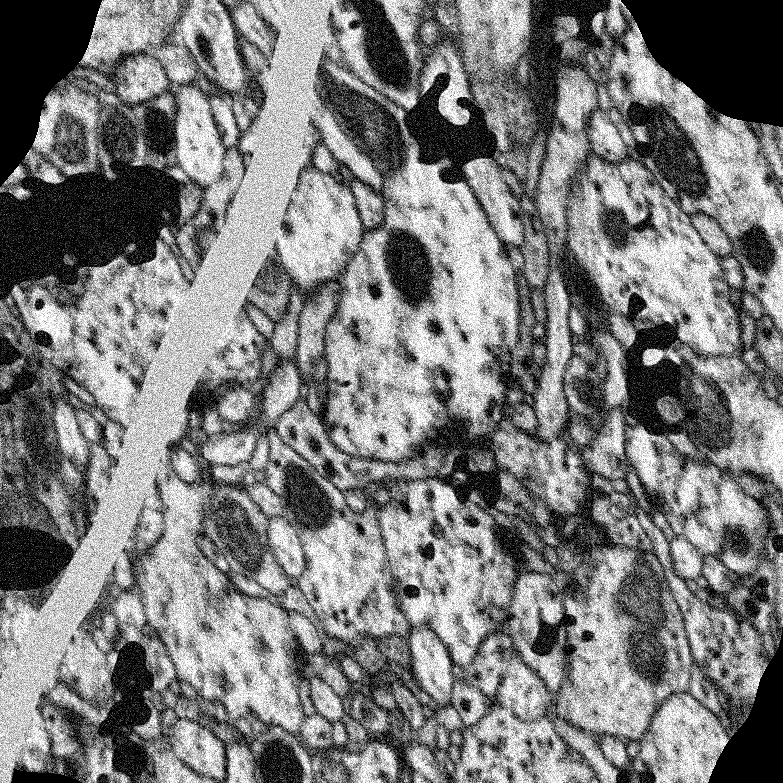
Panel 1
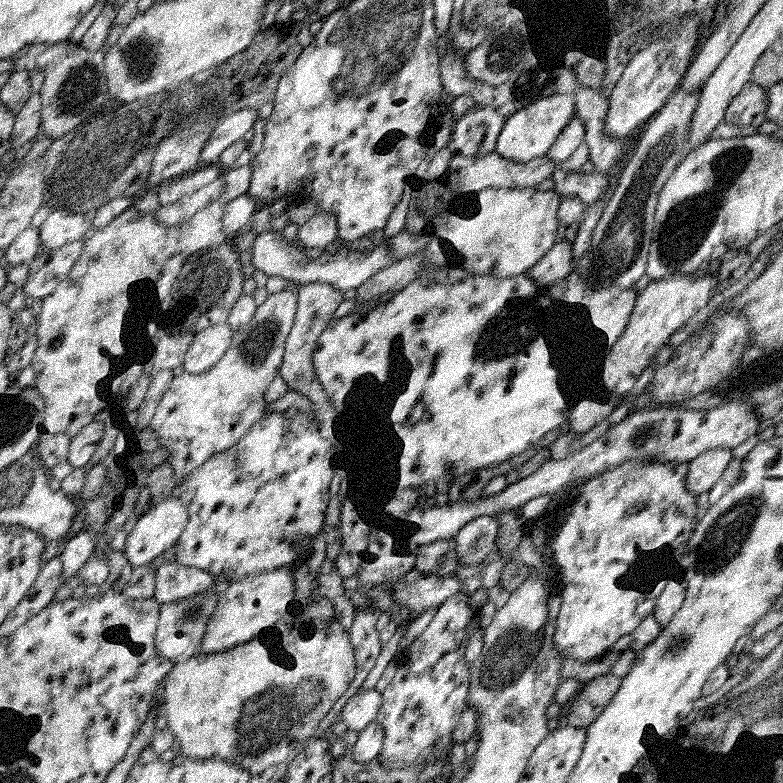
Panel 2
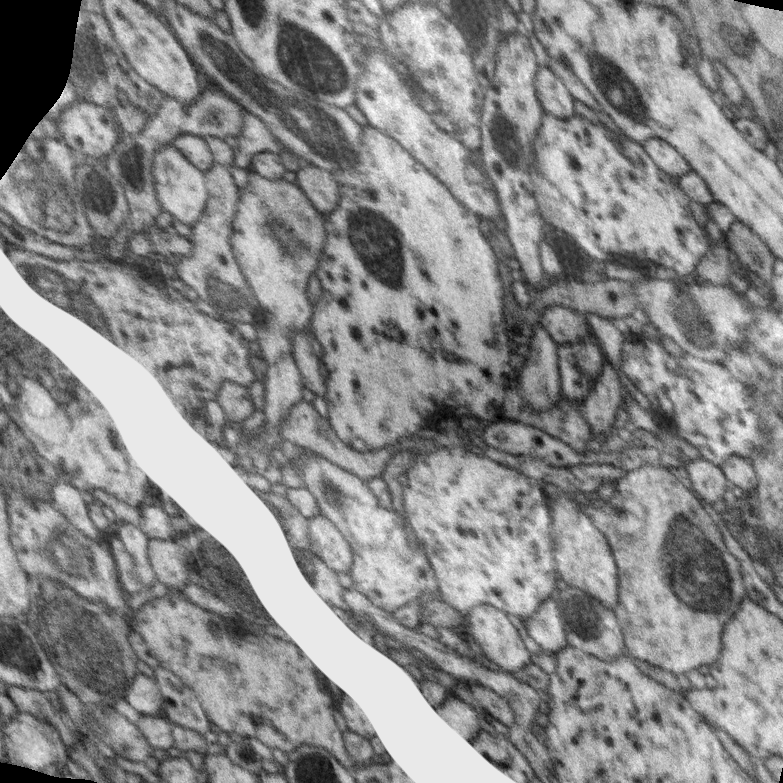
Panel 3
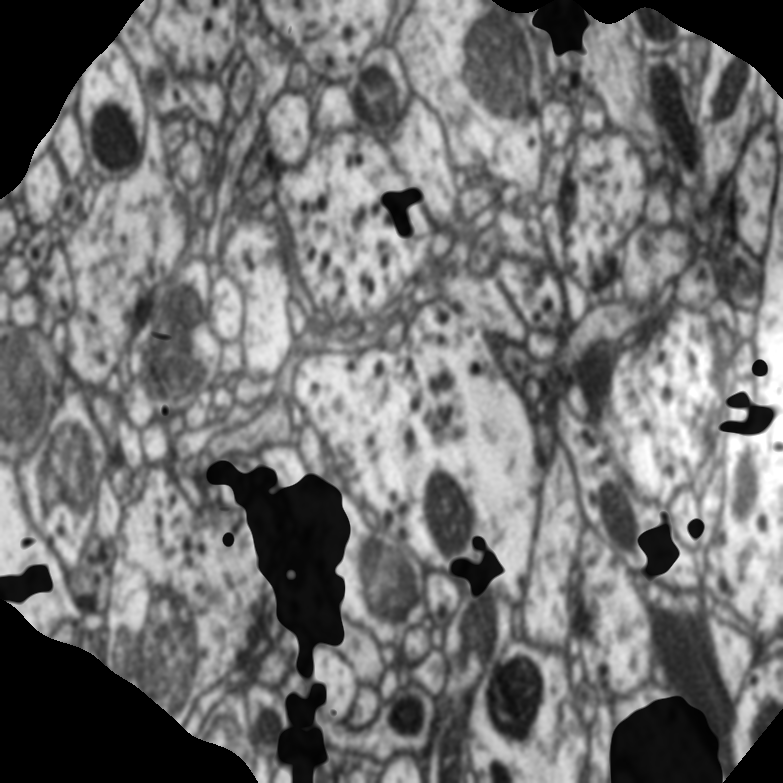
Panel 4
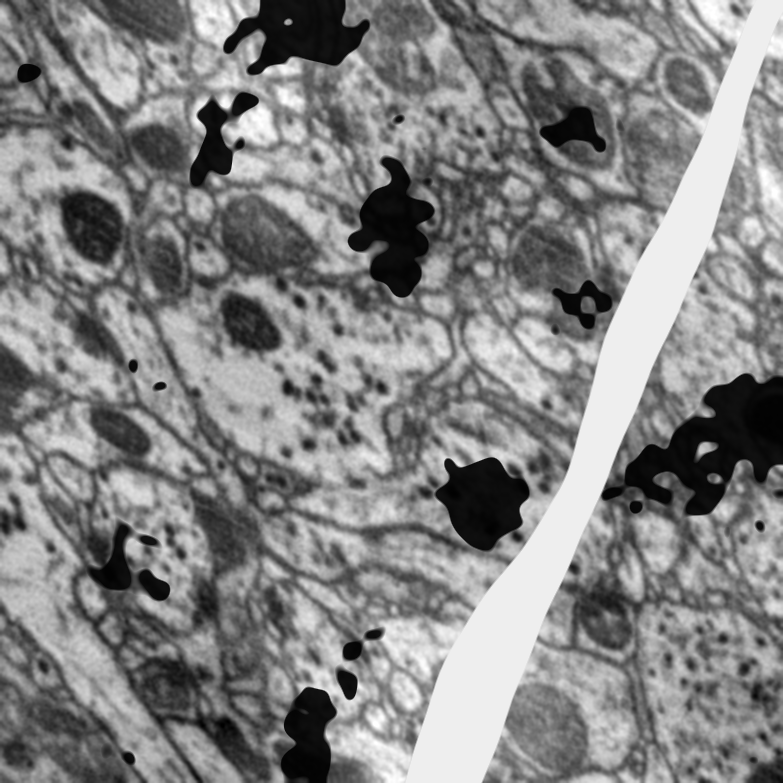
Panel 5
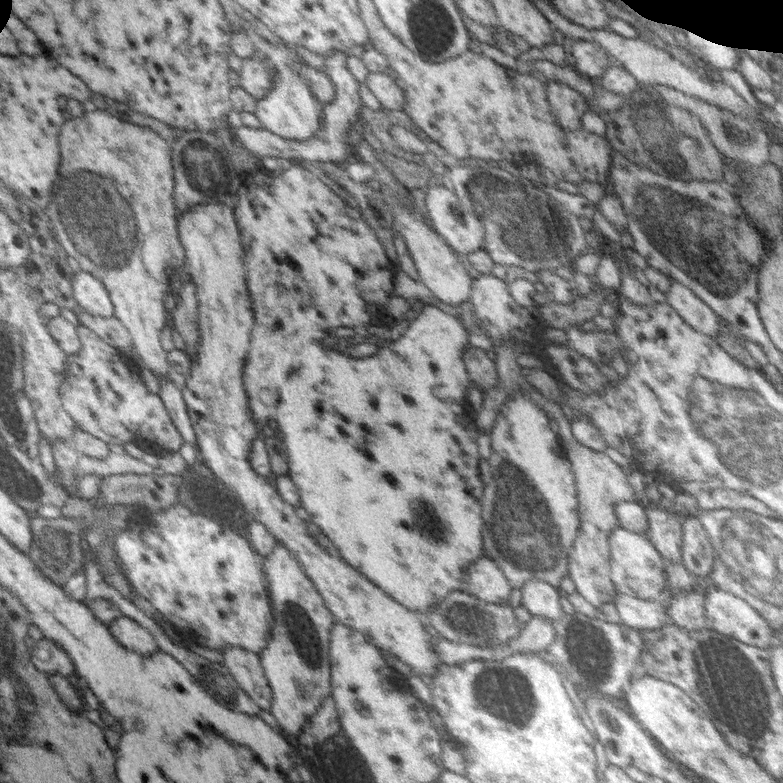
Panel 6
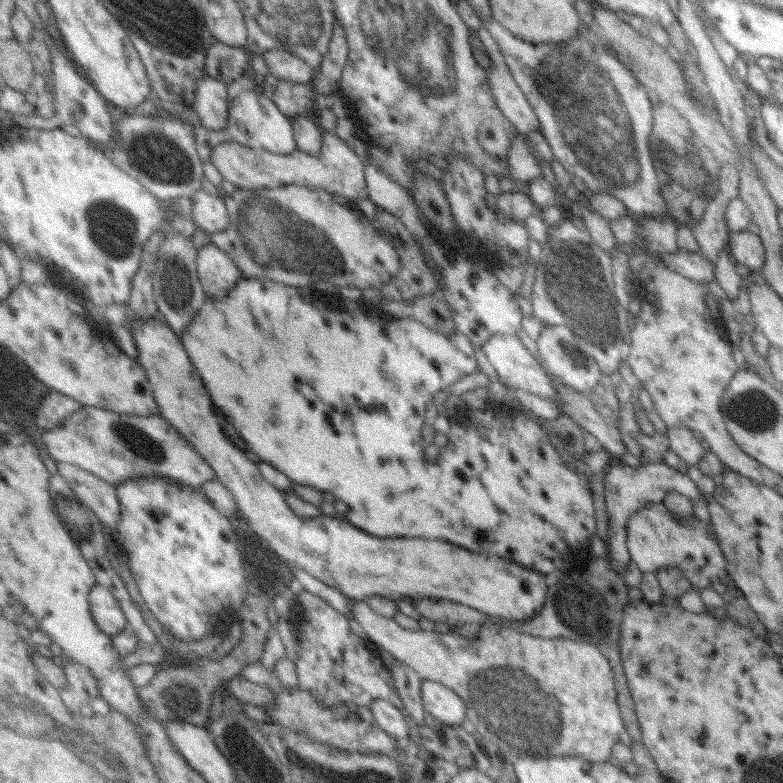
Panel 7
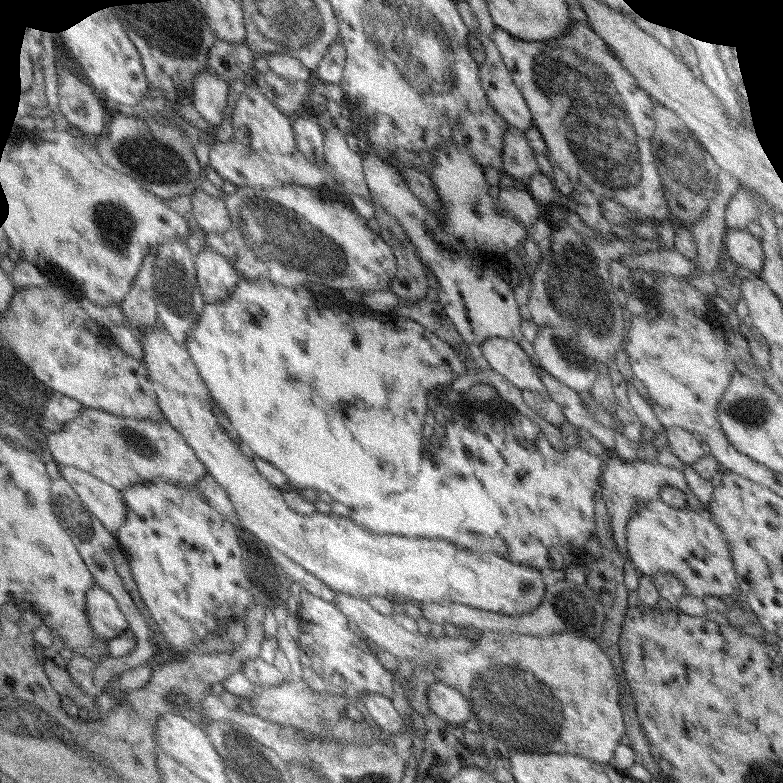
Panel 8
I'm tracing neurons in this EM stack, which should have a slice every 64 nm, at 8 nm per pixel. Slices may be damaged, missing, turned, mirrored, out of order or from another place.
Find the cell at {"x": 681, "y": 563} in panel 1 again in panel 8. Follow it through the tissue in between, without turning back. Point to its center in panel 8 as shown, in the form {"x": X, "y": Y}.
{"x": 445, "y": 702}

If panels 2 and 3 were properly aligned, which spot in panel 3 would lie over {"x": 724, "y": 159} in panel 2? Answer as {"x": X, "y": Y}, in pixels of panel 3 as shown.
{"x": 249, "y": 5}

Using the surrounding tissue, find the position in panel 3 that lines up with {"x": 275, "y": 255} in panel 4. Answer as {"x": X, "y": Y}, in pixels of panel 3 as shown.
{"x": 404, "y": 555}

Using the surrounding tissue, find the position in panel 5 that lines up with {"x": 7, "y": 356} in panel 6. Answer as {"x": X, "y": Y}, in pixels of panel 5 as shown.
{"x": 347, "y": 770}

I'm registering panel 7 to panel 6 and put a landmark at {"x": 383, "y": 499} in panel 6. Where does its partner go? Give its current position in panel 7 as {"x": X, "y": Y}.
{"x": 283, "y": 383}

